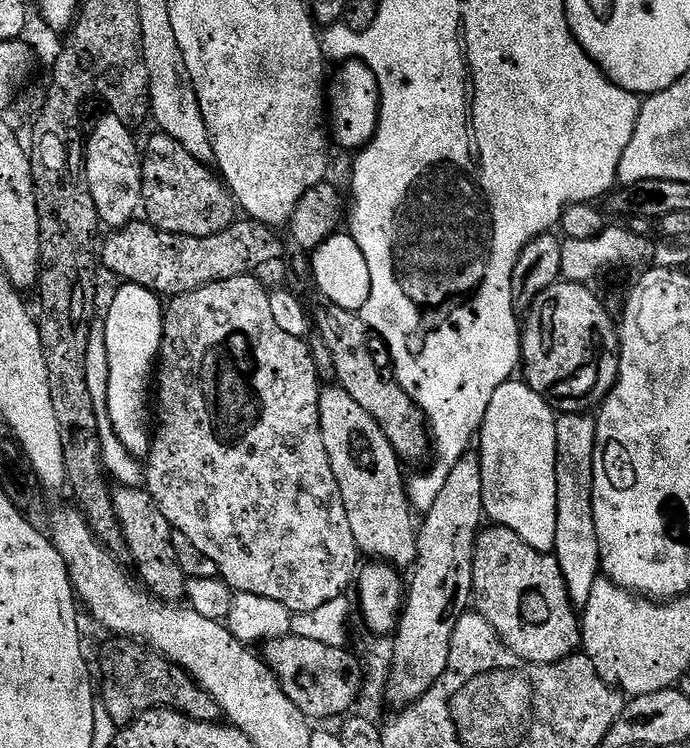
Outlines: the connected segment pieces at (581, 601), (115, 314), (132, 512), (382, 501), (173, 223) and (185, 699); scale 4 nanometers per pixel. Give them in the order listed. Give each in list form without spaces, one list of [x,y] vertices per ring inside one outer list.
[[[560,414],[556,418],[556,489],[558,490],[558,530],[554,534],[554,546],[552,552],[555,555],[558,566],[562,570],[562,578],[566,578],[568,593],[573,605],[583,610],[590,602],[590,590],[594,590],[594,582],[601,579],[600,547],[598,546],[598,530],[594,530],[594,502],[592,491],[594,490],[594,450],[596,449],[596,416],[592,414]]]
[[[127,282],[119,285],[121,288],[117,290],[112,296],[112,305],[108,308],[108,313],[104,316],[104,325],[102,331],[104,333],[104,341],[106,342],[106,358],[110,362],[110,378],[108,379],[108,417],[112,423],[114,434],[118,434],[118,442],[122,442],[122,446],[126,446],[126,450],[130,450],[130,454],[137,458],[147,457],[149,450],[152,448],[153,433],[150,431],[150,424],[148,428],[148,383],[153,383],[154,369],[158,364],[158,357],[160,354],[160,346],[164,343],[164,314],[166,311],[165,305],[162,303],[161,297],[156,293],[146,290],[137,284],[129,284]]]
[[[117,487],[112,494],[114,510],[120,519],[120,529],[124,532],[127,555],[132,555],[136,568],[140,571],[138,580],[157,600],[180,602],[186,596],[186,577],[176,560],[176,551],[172,545],[172,523],[158,510],[154,498],[143,487]]]
[[[339,386],[325,387],[320,393],[320,425],[326,454],[330,454],[330,470],[338,478],[342,506],[350,518],[350,534],[365,557],[408,570],[416,563],[417,521],[408,503],[406,475],[394,446],[382,434],[378,422]]]
[[[155,135],[142,148],[142,212],[148,215],[147,223],[163,232],[183,236],[209,236],[229,228],[237,219],[238,205],[228,185],[174,138]]]
[[[112,638],[100,652],[98,700],[105,704],[117,726],[131,724],[151,708],[170,708],[204,724],[215,724],[222,716],[218,702],[214,702],[210,693],[186,670],[149,650],[143,643],[128,638]]]

